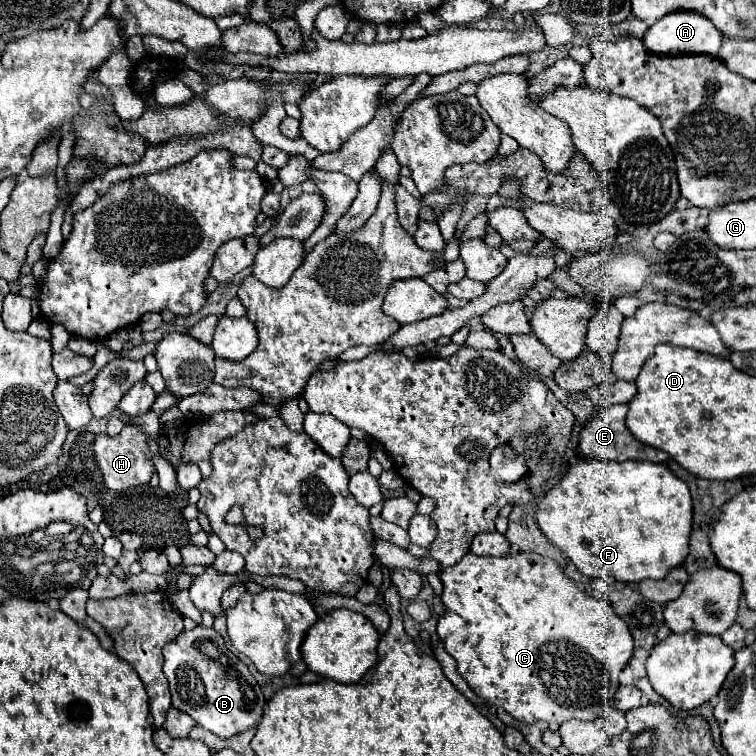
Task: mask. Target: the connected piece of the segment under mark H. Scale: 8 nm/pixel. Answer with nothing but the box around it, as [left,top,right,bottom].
[93,426,155,492]

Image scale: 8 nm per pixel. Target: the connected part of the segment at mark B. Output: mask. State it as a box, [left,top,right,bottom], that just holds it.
[163,626,265,738]

